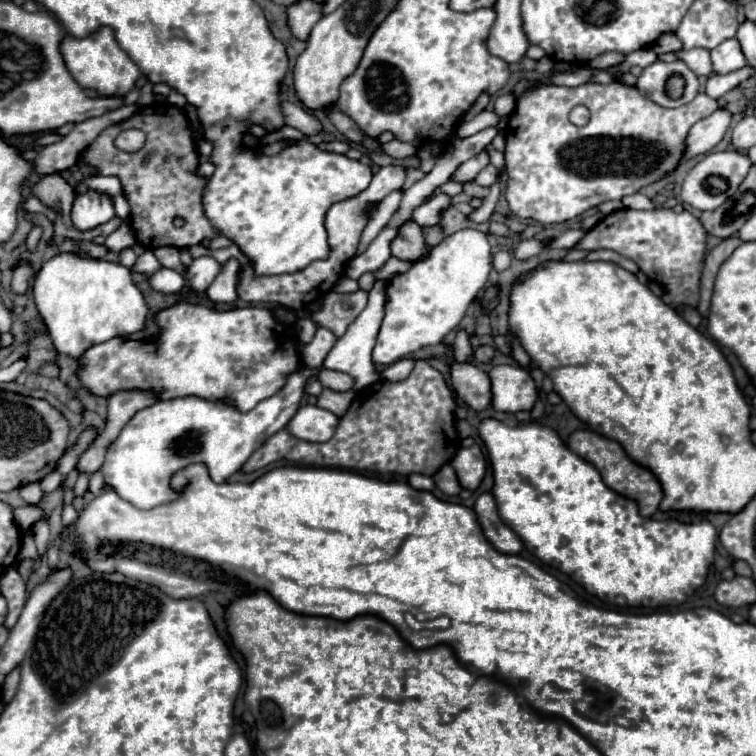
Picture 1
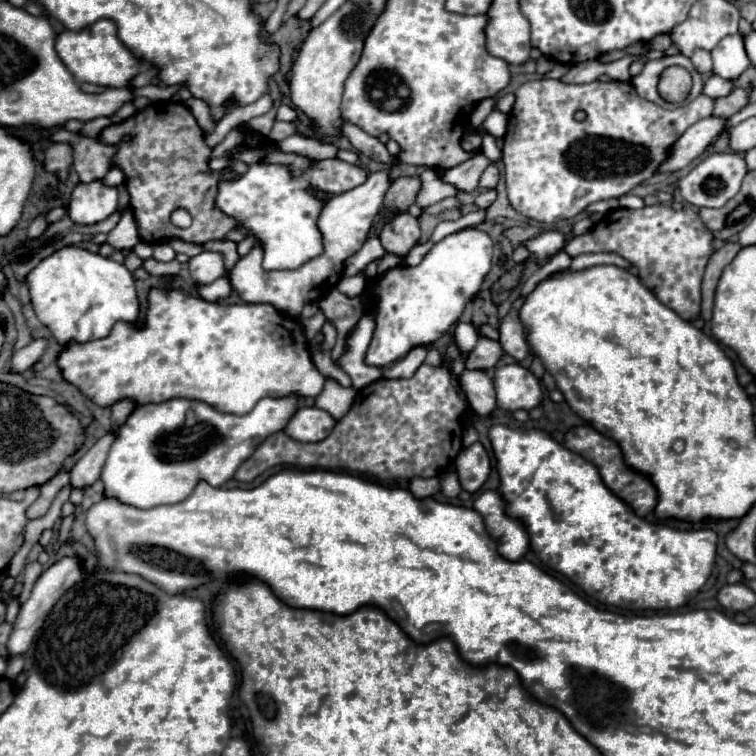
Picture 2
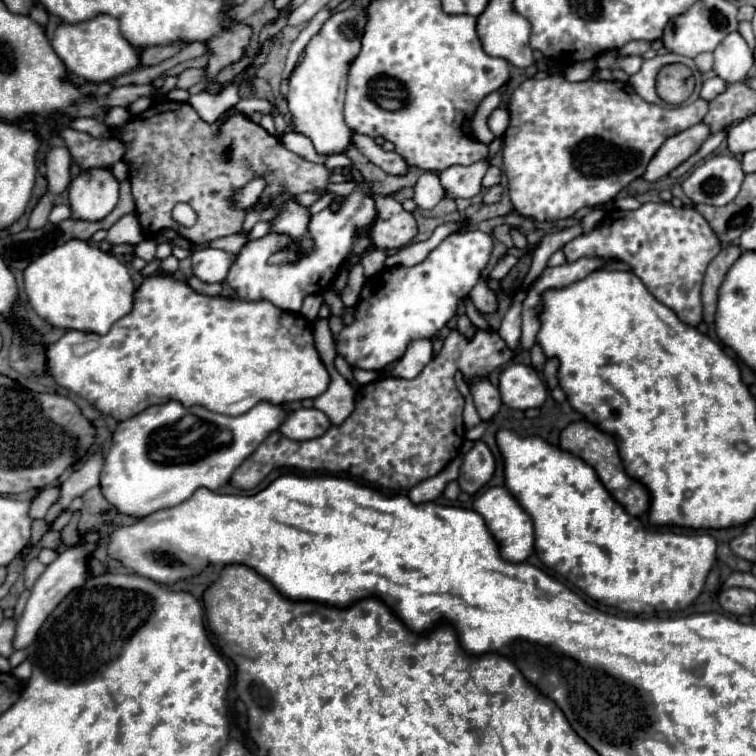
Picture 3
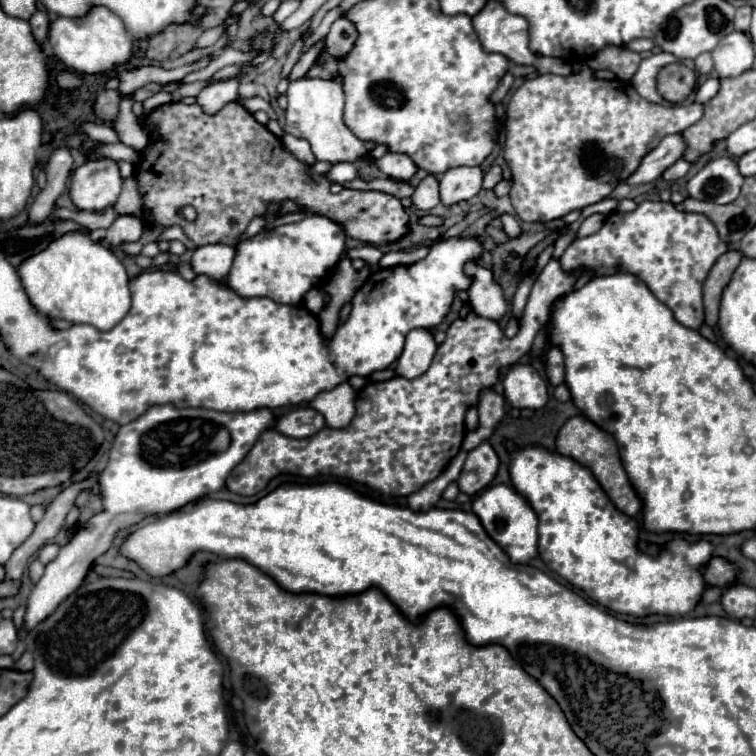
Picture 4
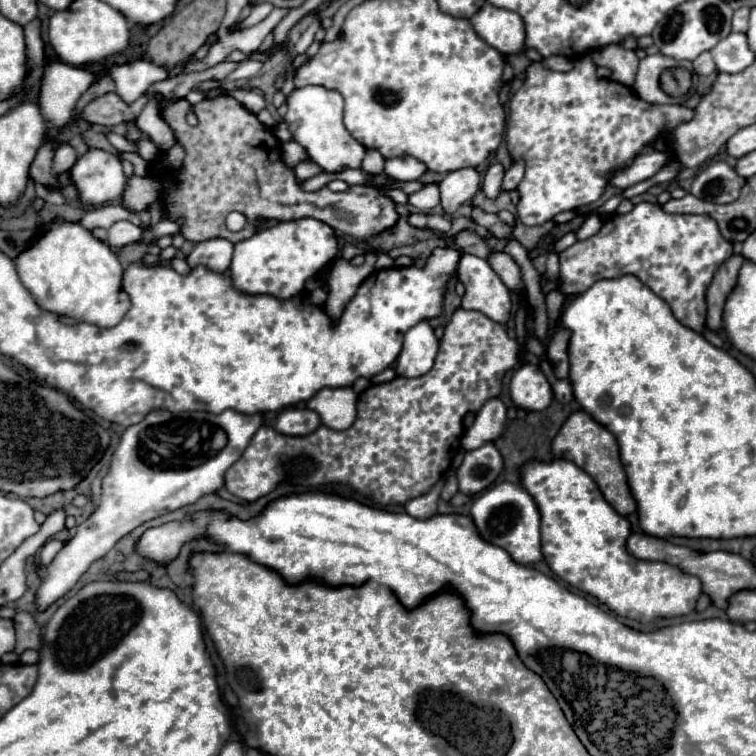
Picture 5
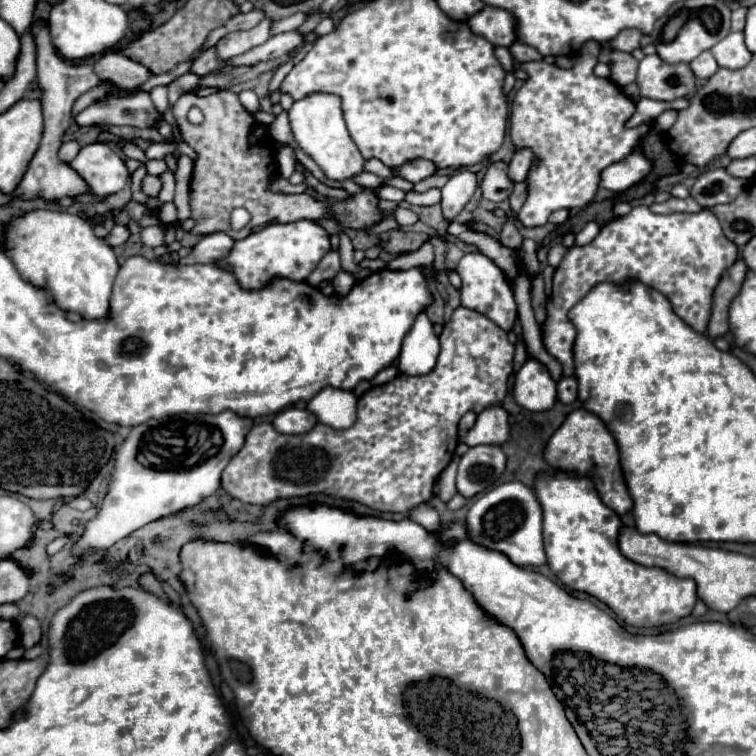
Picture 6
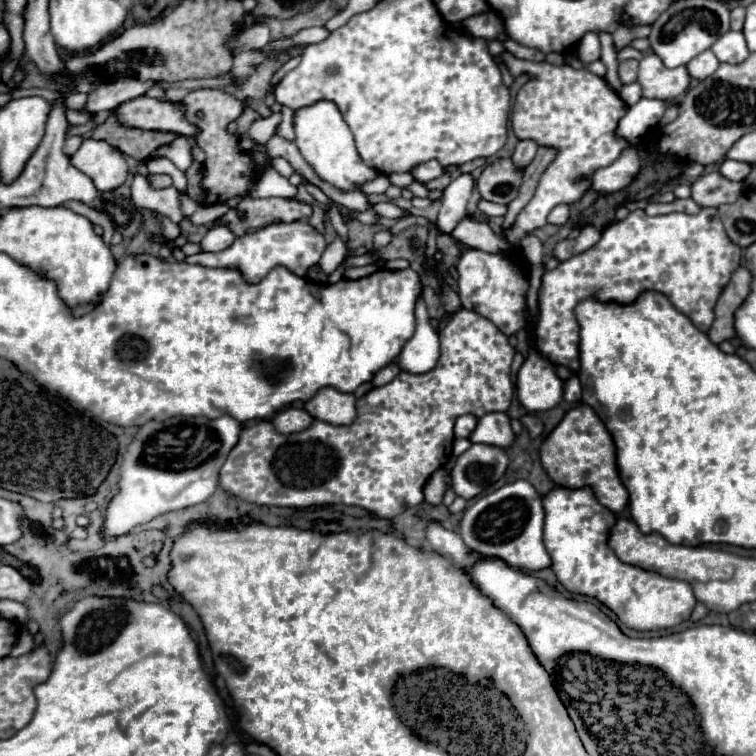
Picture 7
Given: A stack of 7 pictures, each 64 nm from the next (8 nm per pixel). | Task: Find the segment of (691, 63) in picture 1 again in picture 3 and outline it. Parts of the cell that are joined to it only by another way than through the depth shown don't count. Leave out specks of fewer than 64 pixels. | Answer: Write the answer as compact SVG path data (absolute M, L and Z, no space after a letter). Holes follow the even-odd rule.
M710 52L698 54L698 56L694 58L694 62L696 62L696 68L698 68L702 74L706 74L706 72L712 70L712 54L710 54Z

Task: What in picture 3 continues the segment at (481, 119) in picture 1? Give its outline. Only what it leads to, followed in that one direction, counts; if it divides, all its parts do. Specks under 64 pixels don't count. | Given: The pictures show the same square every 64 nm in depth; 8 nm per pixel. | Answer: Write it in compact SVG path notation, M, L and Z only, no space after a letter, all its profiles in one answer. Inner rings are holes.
M503 108L495 109L489 116L487 125L495 137L502 137L509 126L508 111Z

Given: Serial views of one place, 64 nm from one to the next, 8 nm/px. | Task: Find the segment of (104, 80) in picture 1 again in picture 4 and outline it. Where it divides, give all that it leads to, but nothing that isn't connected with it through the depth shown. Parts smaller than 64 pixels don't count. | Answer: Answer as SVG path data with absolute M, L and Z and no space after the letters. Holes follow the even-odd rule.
M104 6L92 8L84 18L58 18L50 26L48 44L64 66L78 74L104 74L114 66L122 66L132 58L132 38L122 20Z

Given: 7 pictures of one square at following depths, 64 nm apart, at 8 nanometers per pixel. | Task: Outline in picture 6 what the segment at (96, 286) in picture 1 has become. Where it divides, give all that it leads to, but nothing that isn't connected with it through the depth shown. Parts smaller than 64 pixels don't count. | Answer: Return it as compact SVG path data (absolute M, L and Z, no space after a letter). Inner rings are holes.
M34 210L22 218L16 218L6 228L6 238L2 250L12 258L20 276L42 290L48 290L52 302L64 312L78 312L86 320L110 320L110 296L112 284L118 274L118 260L114 250L106 244L106 240L96 238L92 232L92 224L80 216L66 212L50 212L50 210Z

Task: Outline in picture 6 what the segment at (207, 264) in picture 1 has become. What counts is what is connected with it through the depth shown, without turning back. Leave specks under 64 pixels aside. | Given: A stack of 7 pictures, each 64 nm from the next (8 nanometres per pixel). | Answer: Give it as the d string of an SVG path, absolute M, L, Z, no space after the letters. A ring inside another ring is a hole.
M216 232L210 236L202 236L202 240L192 248L188 256L181 258L179 263L185 265L191 264L214 264L230 254L234 246L234 240L226 236L224 232Z

